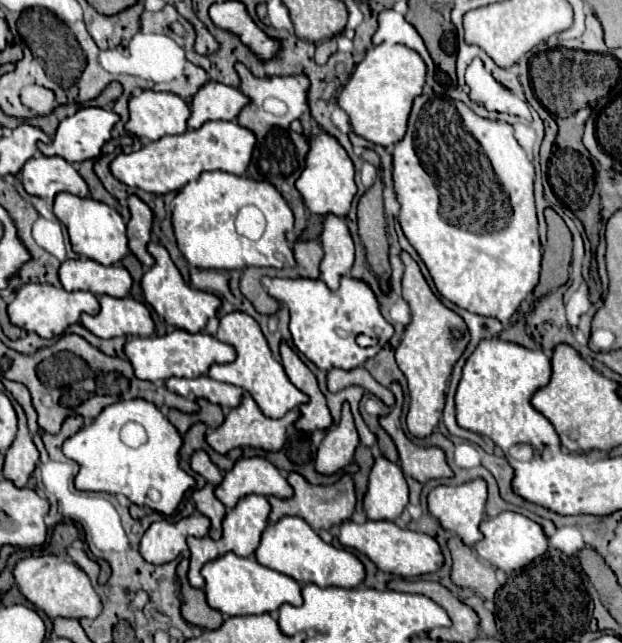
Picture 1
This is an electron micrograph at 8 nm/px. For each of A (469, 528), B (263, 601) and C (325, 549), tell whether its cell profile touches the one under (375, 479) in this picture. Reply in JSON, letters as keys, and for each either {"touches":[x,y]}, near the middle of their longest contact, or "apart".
{"A":"apart","B":"apart","C":"apart"}

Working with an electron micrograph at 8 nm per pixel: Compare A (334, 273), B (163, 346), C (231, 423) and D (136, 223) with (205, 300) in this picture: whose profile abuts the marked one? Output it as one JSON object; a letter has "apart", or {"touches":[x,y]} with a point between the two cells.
{"A":"apart","B":{"touches":[186,329]},"C":"apart","D":{"touches":[150,254]}}

